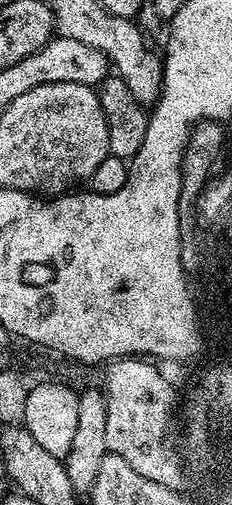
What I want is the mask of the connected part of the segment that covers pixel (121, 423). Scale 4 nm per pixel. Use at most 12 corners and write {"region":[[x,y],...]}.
{"region":[[145,357],[112,364],[107,452],[180,488],[179,395]]}

